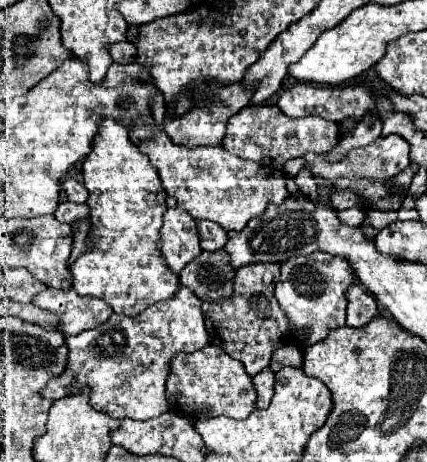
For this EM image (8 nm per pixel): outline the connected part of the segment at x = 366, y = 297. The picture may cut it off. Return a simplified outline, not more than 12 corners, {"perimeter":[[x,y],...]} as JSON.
{"perimeter":[[359,283],[347,289],[347,325],[377,317],[377,301]]}

